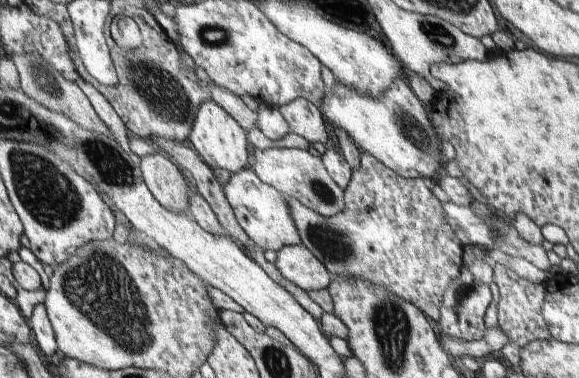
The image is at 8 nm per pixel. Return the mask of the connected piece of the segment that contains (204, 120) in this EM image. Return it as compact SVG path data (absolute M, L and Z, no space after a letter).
M206 100L197 111L196 121L193 123L193 131L190 134L192 146L199 153L199 156L212 168L235 174L246 168L248 163L248 141L244 128L214 100Z

